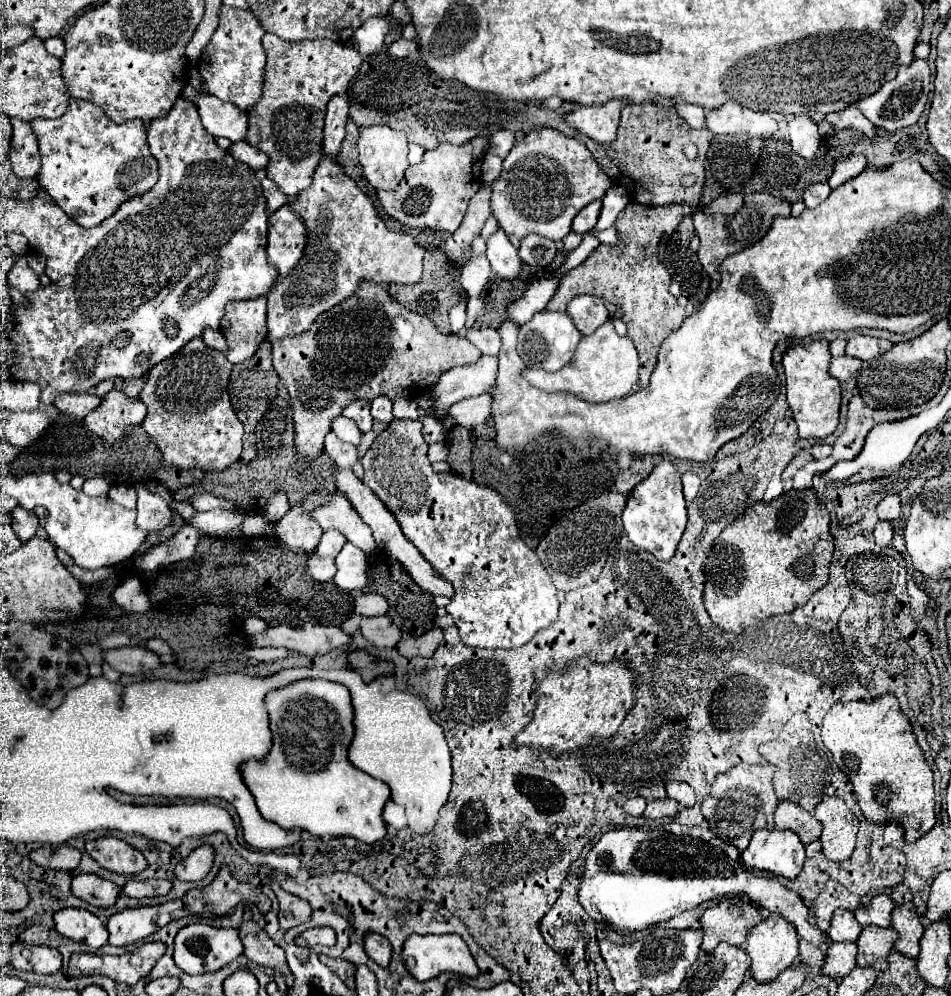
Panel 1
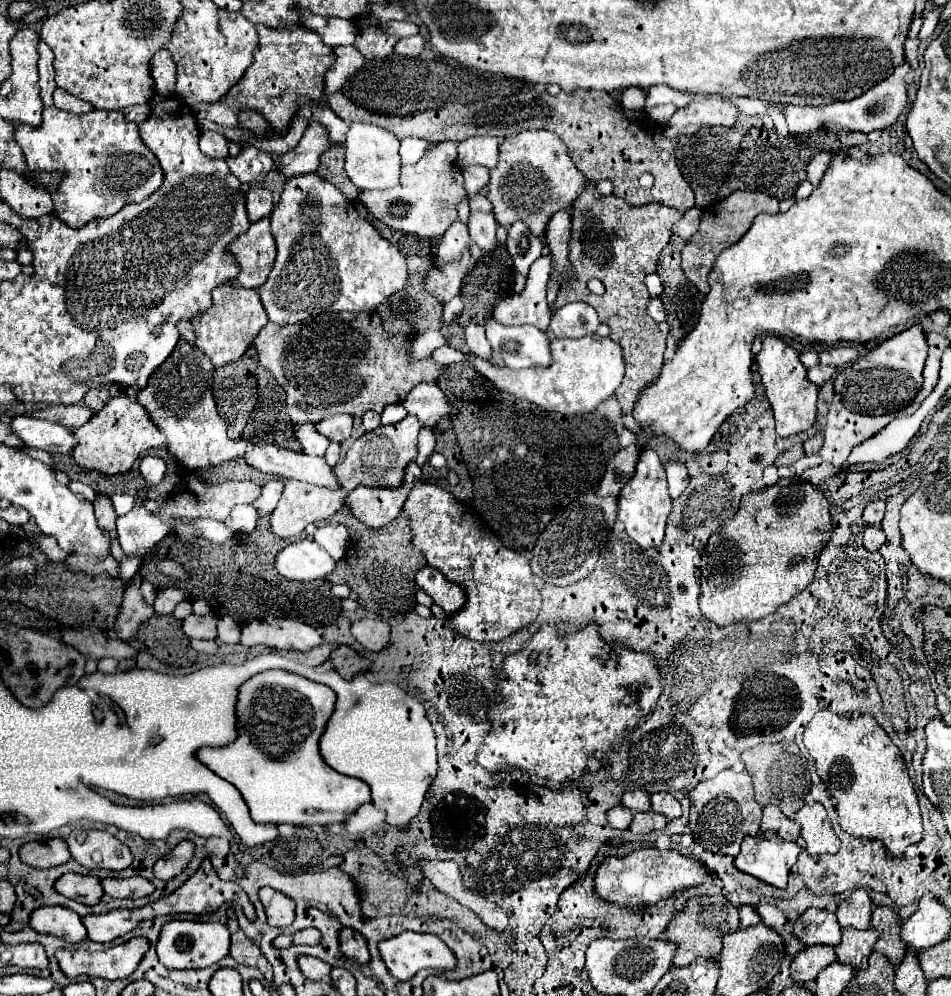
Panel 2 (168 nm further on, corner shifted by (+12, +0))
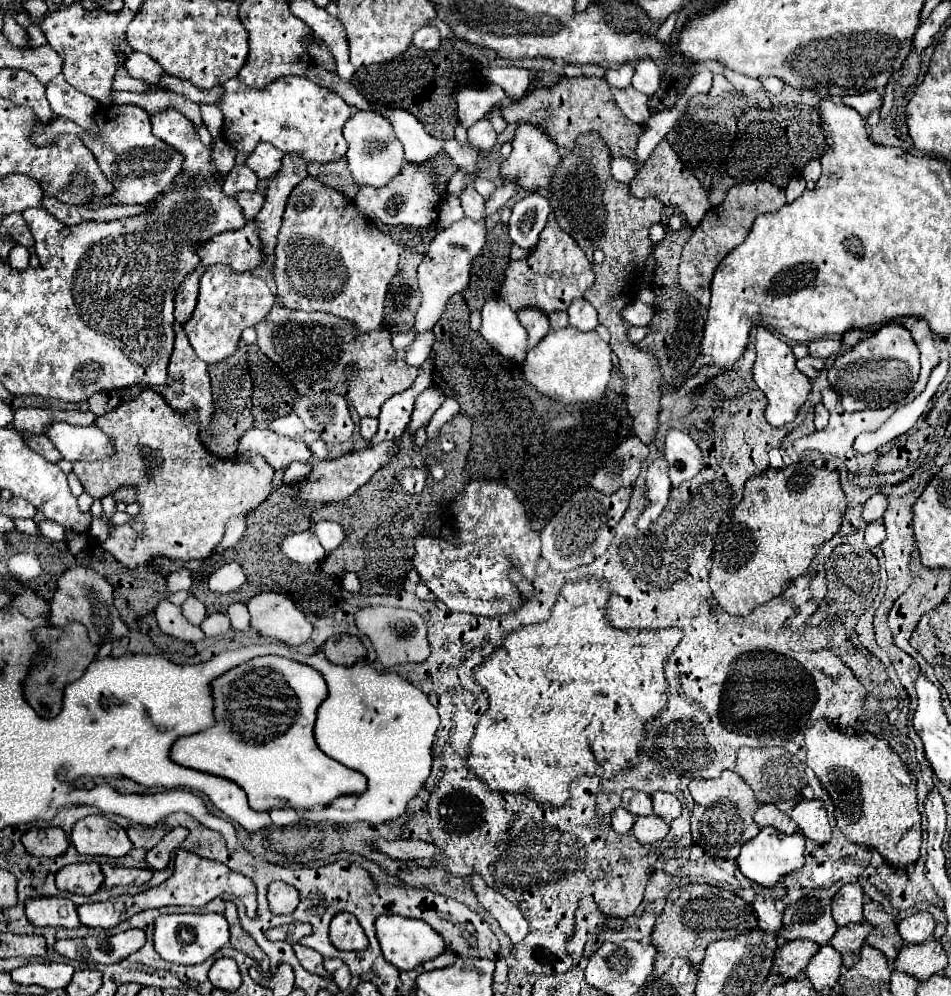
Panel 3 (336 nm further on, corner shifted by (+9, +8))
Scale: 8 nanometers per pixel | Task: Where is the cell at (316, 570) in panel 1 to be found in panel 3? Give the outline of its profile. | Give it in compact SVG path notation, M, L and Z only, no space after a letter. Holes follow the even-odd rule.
M309 531L287 535L281 543L281 553L297 565L321 563L327 557L327 551L321 547L317 535Z

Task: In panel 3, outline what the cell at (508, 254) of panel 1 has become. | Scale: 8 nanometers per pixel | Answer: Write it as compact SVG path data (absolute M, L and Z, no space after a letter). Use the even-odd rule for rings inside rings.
M467 185L467 189L463 191L461 205L469 219L473 219L473 221L485 219L485 199L473 189L473 185Z

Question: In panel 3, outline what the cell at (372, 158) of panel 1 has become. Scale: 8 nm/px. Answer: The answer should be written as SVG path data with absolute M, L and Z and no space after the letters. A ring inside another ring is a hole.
M357 111L355 115L347 119L343 127L343 135L345 135L345 141L349 143L349 149L347 149L349 171L357 185L383 187L401 171L401 165L405 159L403 147L387 117L379 113L371 113L371 111Z

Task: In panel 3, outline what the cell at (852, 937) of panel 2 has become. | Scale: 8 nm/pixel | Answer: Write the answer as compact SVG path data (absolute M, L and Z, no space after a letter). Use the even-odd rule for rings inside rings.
M849 923L845 927L839 927L833 935L833 947L843 955L845 967L853 967L859 963L859 951L867 939L867 935L873 931L871 923Z

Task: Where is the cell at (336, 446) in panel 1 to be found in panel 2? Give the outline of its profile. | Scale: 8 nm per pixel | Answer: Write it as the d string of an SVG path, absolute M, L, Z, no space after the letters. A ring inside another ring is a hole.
M304 423L304 425L294 425L294 437L300 443L302 451L308 455L324 455L328 447L328 439L320 433L314 431L314 425Z

